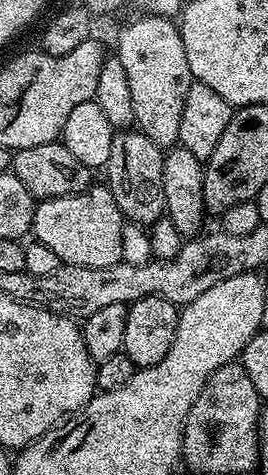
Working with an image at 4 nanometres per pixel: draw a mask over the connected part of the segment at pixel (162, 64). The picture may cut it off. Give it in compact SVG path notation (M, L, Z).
M140 16L122 27L117 37L115 60L123 63L123 71L127 71L135 110L133 125L163 151L168 151L179 142L183 103L194 80L191 67L187 67L187 51L183 51L178 22L168 17Z

